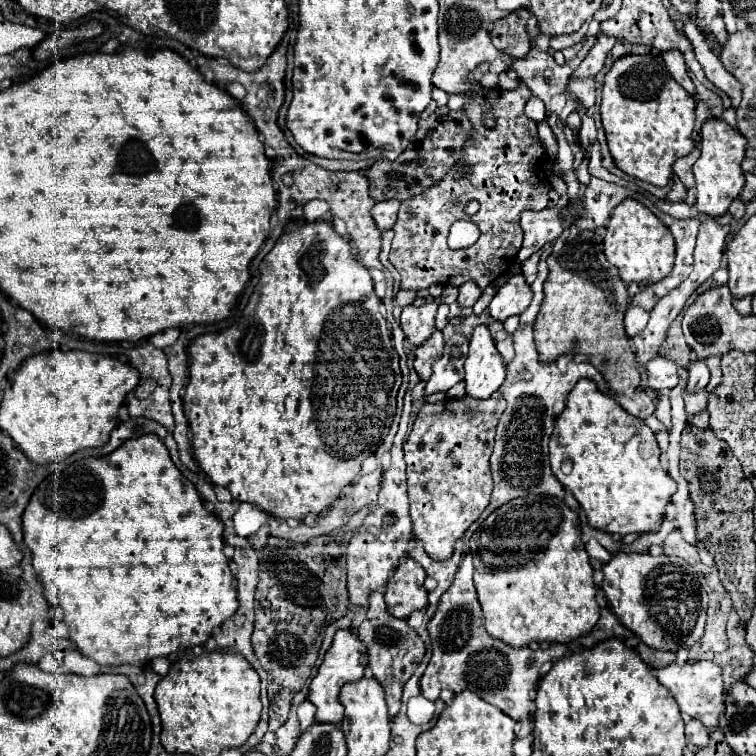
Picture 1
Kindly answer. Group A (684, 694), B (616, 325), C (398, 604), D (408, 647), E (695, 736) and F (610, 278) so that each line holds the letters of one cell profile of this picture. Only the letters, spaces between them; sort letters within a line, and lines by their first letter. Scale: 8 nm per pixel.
A
B F
C
D
E

